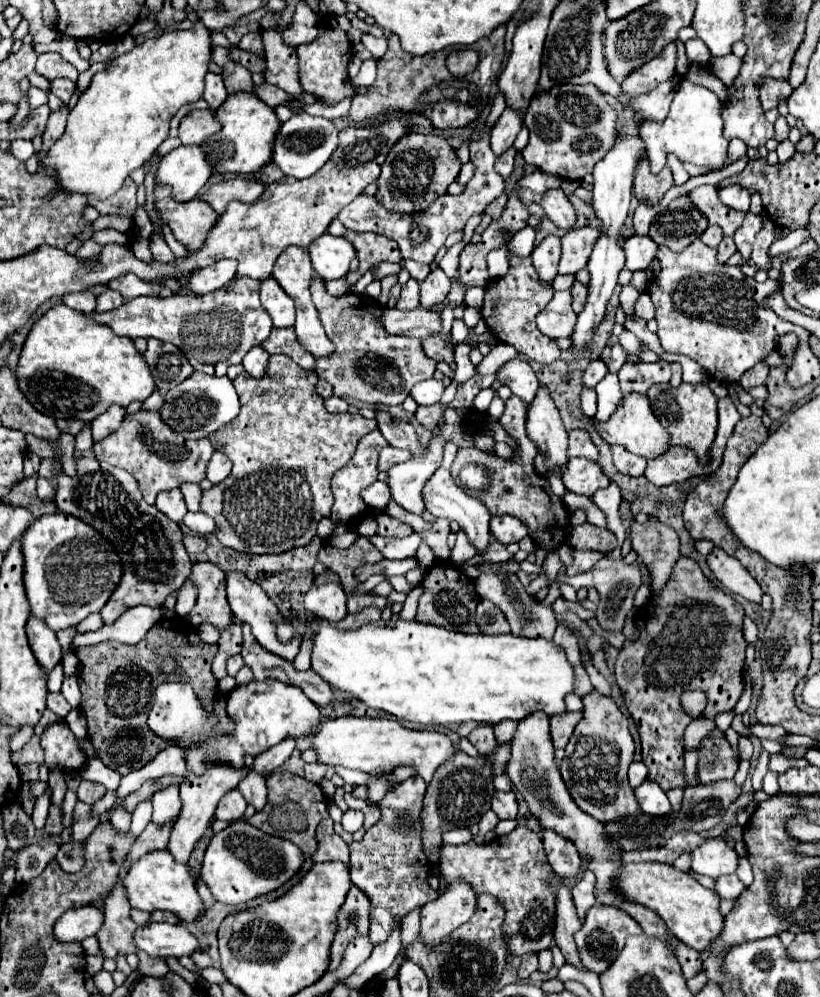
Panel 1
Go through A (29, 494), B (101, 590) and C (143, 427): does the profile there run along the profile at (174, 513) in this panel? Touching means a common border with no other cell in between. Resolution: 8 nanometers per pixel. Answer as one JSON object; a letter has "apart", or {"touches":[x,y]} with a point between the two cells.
{"A":"apart","B":"apart","C":{"touches":[164,491]}}

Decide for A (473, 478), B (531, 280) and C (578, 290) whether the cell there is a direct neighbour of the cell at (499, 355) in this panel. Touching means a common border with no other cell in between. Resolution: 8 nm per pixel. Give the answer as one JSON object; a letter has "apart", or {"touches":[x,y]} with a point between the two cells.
{"A":"apart","B":{"touches":[512,346]},"C":"apart"}

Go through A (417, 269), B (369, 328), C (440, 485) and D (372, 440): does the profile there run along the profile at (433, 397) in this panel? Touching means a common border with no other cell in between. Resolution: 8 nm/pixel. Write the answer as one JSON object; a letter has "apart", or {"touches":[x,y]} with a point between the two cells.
{"A":"apart","B":{"touches":[419,382]},"C":"apart","D":"apart"}

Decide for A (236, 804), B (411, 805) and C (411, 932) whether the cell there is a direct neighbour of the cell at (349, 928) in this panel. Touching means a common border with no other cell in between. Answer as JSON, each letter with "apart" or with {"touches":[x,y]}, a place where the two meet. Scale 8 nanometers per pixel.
{"A":"apart","B":{"touches":[370,904]},"C":"apart"}

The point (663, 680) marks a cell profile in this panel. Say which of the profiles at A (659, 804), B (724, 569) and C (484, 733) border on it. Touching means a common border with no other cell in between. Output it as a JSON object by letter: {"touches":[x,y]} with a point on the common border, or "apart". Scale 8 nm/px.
{"A":{"touches":[656,784]},"B":{"touches":[726,591]},"C":"apart"}

